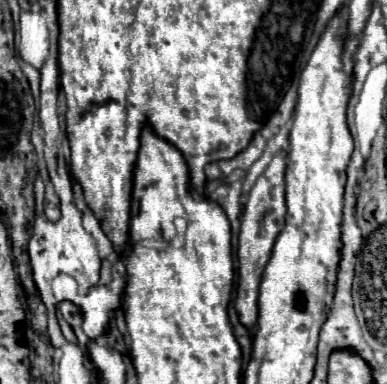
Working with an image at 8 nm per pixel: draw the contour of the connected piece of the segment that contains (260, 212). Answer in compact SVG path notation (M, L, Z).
M280 150L274 154L268 168L256 178L248 202L244 206L242 214L242 228L238 238L238 294L236 294L236 312L240 316L240 322L246 328L254 328L258 320L258 292L260 292L260 280L264 274L264 268L272 256L272 244L276 236L284 228L284 216L286 216L286 202L284 202L284 172L286 172L286 150Z

